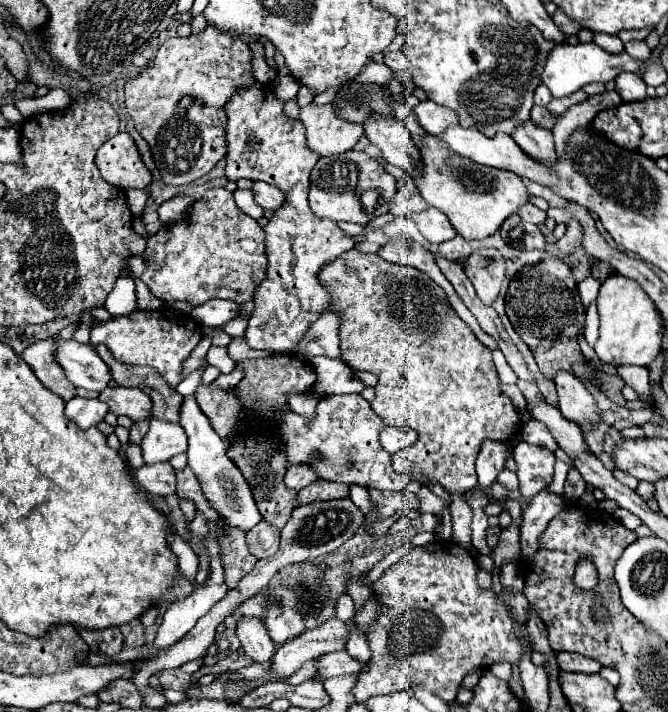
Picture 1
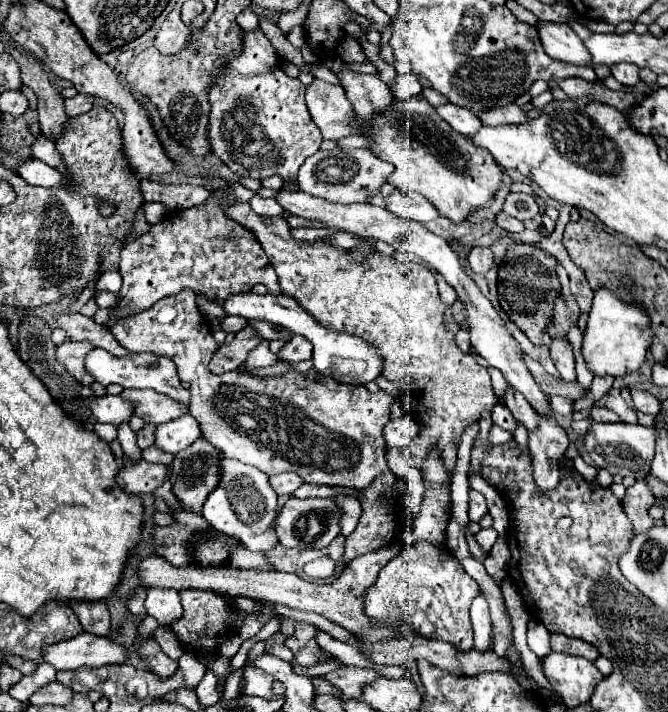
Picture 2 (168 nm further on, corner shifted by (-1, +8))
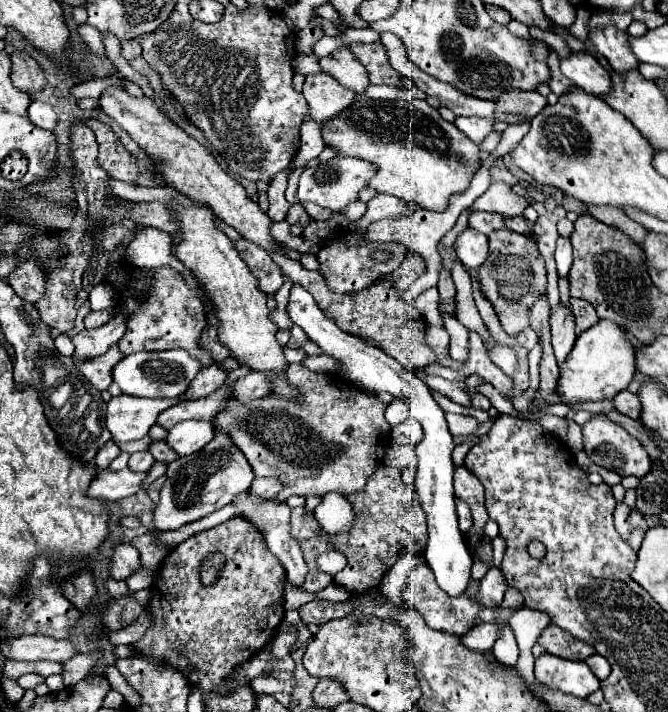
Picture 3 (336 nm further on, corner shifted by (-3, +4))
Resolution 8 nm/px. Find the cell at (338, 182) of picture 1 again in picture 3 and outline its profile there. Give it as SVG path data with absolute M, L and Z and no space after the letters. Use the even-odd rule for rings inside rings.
M335 156L327 162L319 162L319 166L315 166L315 168L303 170L303 174L299 178L297 198L301 202L315 202L321 208L341 212L345 206L349 206L351 202L357 200L359 190L363 190L369 184L369 180L373 178L375 172L377 172L377 166L371 162L365 162L361 158Z

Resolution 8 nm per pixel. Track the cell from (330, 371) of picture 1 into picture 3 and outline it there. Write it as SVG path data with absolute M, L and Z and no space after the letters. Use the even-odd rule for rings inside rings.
M299 284L291 288L291 296L287 302L287 314L297 324L303 328L303 332L323 350L325 356L331 356L337 362L337 374L353 382L365 392L389 392L393 396L403 398L411 406L411 416L421 422L423 426L423 440L417 446L417 458L419 458L419 472L417 472L417 494L421 500L421 506L427 514L427 528L429 528L429 538L425 546L425 560L431 566L437 584L451 596L459 596L467 590L469 586L469 576L471 576L471 564L473 558L465 546L463 534L459 530L459 520L455 512L455 492L453 492L453 458L451 452L455 448L453 436L449 434L445 412L441 406L435 402L431 390L423 380L419 380L411 370L405 370L395 358L385 354L383 350L369 346L365 340L343 332L331 318L327 318L313 296Z

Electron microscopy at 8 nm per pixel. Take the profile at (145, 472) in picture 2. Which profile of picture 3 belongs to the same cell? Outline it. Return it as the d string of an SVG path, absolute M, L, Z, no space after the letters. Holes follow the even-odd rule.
M123 468L117 472L101 470L101 474L91 482L87 494L91 498L115 502L115 500L121 500L121 498L135 494L137 488L143 486L145 478L147 478L145 472L133 472L131 468Z

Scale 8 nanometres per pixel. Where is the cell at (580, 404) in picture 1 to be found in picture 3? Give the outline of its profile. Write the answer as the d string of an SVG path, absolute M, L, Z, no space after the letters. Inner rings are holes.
M557 308L551 314L551 338L553 338L553 350L555 350L555 358L557 364L561 366L565 362L565 358L569 356L569 352L573 350L573 344L577 340L575 334L575 322L573 322L573 314L565 308Z

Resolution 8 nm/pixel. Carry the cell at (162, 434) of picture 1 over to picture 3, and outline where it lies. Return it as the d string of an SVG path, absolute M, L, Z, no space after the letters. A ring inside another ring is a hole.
M179 422L167 434L167 444L179 456L199 452L213 438L211 422Z

